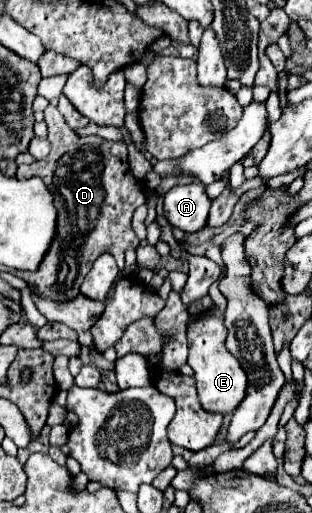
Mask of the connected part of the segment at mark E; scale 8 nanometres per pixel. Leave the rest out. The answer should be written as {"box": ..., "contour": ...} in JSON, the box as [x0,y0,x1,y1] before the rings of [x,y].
{"box":[187,312,247,412],"contour":[[[211,312],[197,314],[187,324],[187,340],[189,340],[189,360],[187,364],[195,370],[197,380],[197,394],[201,400],[201,406],[211,412],[233,412],[237,404],[245,396],[247,388],[247,376],[237,362],[225,348],[225,336],[227,328],[223,324],[223,318],[213,316]]]}

